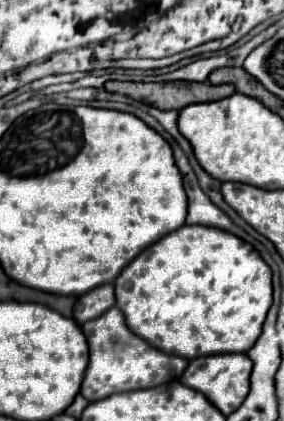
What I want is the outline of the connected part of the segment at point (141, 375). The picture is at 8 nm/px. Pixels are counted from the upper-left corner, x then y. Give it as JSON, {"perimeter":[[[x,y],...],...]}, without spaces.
{"perimeter":[[[111,307],[105,315],[91,319],[81,325],[87,343],[89,343],[89,365],[85,371],[85,381],[81,385],[81,395],[87,401],[97,401],[113,393],[133,391],[133,389],[149,389],[161,383],[179,379],[187,367],[187,359],[169,355],[165,351],[157,351],[157,347],[145,343],[139,335],[133,335],[129,327],[125,327],[125,315],[117,307]]]}

